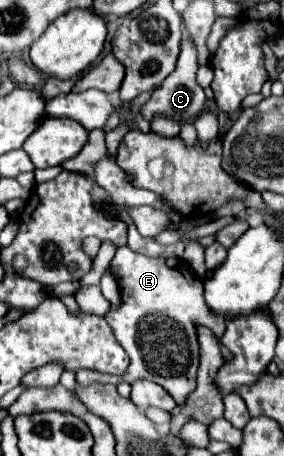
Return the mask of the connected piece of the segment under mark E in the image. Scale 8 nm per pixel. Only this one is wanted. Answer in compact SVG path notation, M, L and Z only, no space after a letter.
M125 246L125 248L117 248L117 254L111 262L111 268L119 276L119 288L121 288L121 302L123 304L117 310L109 310L105 314L105 320L109 322L113 336L119 342L119 346L127 352L129 368L123 376L112 376L94 370L80 369L75 374L77 382L81 386L89 386L91 382L99 382L99 380L105 382L105 384L107 382L109 384L119 384L119 382L133 384L135 380L145 378L145 380L153 380L155 384L161 384L175 398L177 404L183 404L185 396L189 392L193 392L193 388L195 388L195 376L197 376L197 368L199 368L197 326L209 328L217 336L217 340L221 340L221 336L225 332L225 320L221 320L219 316L213 316L213 312L209 312L205 298L201 296L203 282L179 258L149 258L149 256L137 254L129 246Z

